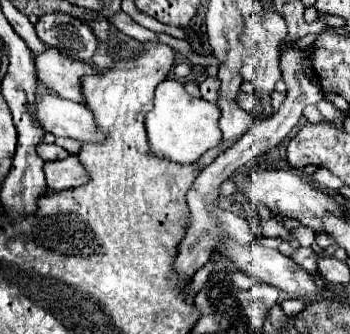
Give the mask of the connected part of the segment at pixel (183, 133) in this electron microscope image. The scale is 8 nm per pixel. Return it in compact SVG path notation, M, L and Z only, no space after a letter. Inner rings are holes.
M165 79L157 85L155 97L153 97L153 111L147 113L147 119L145 119L151 151L155 155L169 157L175 163L193 163L205 151L219 145L221 141L219 117L221 117L221 111L217 105L205 99L195 99L185 91L183 83L175 79Z

